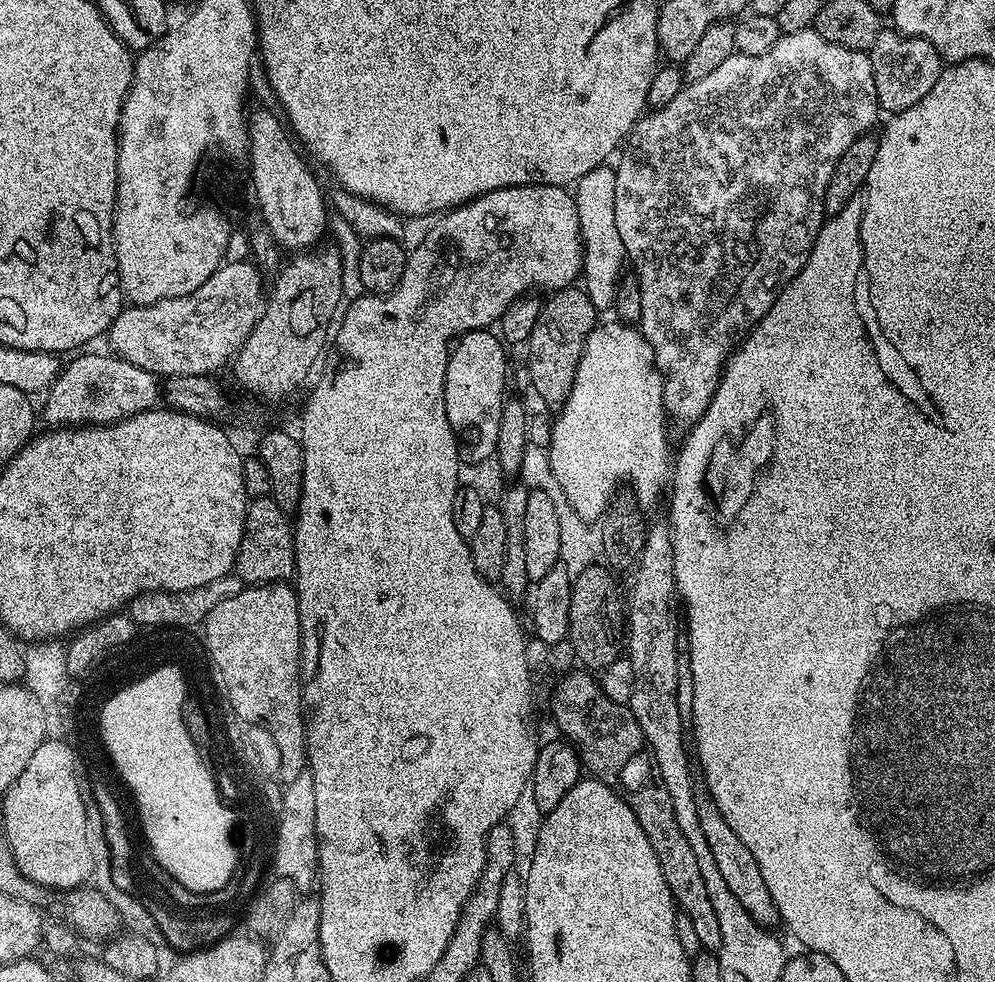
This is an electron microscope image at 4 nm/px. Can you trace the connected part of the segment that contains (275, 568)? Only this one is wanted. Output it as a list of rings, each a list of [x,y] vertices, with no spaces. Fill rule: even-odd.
[[[271,495],[258,496],[249,499],[246,518],[244,519],[244,537],[238,546],[236,555],[235,575],[239,576],[245,585],[279,584],[287,581],[296,570],[296,537],[294,524],[289,513],[280,507]]]

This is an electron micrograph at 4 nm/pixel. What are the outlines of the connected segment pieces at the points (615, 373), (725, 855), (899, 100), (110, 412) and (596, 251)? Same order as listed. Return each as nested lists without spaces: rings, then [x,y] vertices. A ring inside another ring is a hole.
[[[623,322],[597,323],[586,338],[578,370],[567,398],[559,409],[560,417],[552,424],[552,437],[548,440],[548,466],[554,483],[565,495],[568,506],[584,522],[603,516],[613,496],[621,487],[616,476],[640,476],[640,495],[644,496],[644,476],[648,476],[648,496],[662,492],[664,471],[667,470],[668,448],[664,445],[664,386],[658,379],[654,350],[646,342],[639,327]]]
[[[695,783],[695,813],[698,814],[698,822],[706,837],[708,848],[711,850],[711,857],[714,858],[714,864],[718,866],[718,872],[722,875],[722,880],[726,882],[730,894],[738,898],[742,903],[742,908],[760,925],[770,928],[774,922],[779,921],[776,903],[770,897],[770,890],[763,881],[762,872],[758,867],[758,862],[754,859],[754,854],[747,849],[742,838],[734,833],[733,827],[722,817],[721,811],[718,810],[709,793],[707,785]]]
[[[881,30],[874,46],[870,50],[872,58],[872,73],[874,74],[874,90],[876,103],[888,114],[895,114],[902,110],[910,110],[926,94],[930,94],[934,82],[938,82],[942,71],[942,61],[938,50],[930,46],[920,36],[904,36],[895,30]]]
[[[107,351],[88,352],[71,357],[68,365],[59,369],[58,375],[47,389],[42,408],[42,420],[53,429],[93,424],[117,424],[139,412],[151,412],[162,400],[161,377],[150,374],[134,362],[126,362]]]
[[[603,164],[590,170],[589,174],[584,174],[576,181],[572,190],[578,209],[579,232],[583,240],[580,280],[591,304],[600,312],[613,307],[622,274],[622,262],[625,263],[626,260],[614,215],[616,181],[615,169],[611,165]]]

